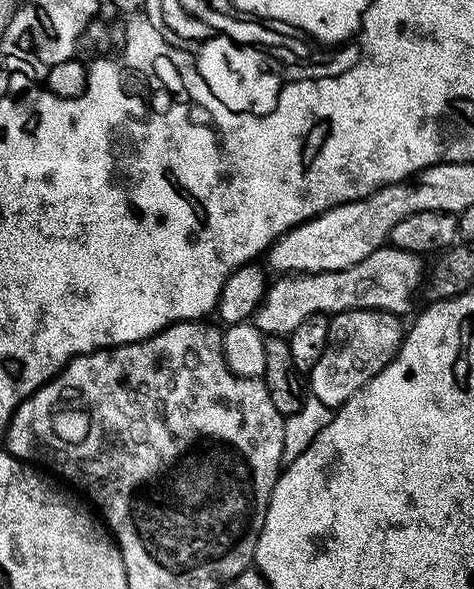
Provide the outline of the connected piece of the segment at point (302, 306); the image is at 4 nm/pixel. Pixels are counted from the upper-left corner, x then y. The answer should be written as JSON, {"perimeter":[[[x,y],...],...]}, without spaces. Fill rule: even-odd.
{"perimeter":[[[386,245],[342,271],[320,271],[314,275],[293,273],[278,279],[281,279],[278,283],[268,284],[265,298],[251,319],[254,327],[266,337],[287,337],[312,315],[336,317],[340,311],[390,311],[393,315],[405,315],[413,307],[413,294],[423,283],[423,259]]]}

